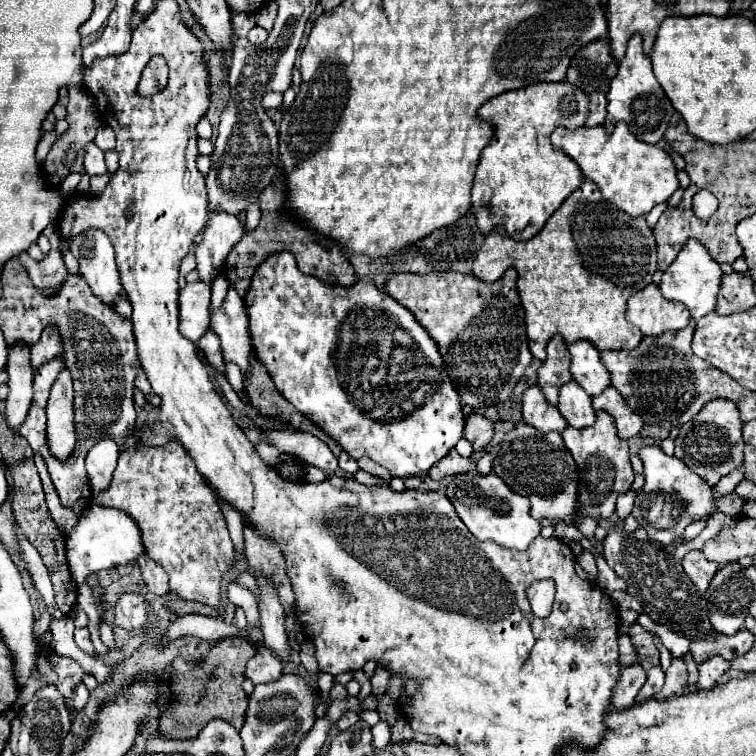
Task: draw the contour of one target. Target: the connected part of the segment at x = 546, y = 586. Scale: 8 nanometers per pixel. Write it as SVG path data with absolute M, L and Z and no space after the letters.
M551 580L533 582L527 588L527 598L531 602L531 610L535 616L539 616L539 618L549 616L551 604L553 604L553 594L555 594L555 584Z

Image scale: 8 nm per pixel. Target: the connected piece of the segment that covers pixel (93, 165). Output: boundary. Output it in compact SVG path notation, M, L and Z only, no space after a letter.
M95 142L87 144L87 152L85 152L85 172L89 176L101 176L101 174L107 172L103 150Z

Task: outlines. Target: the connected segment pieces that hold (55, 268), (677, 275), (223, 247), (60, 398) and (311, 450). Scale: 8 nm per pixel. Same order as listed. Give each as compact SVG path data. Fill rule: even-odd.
M51 224L47 230L45 230L49 242L51 242L51 250L43 256L43 260L33 260L27 252L19 254L17 258L23 262L31 282L35 288L41 290L41 294L49 296L55 292L55 288L65 280L67 276L67 268L63 264L63 256L61 256L61 250L59 250L59 234L57 234L57 224Z
M687 238L683 250L677 254L677 260L665 270L659 288L667 300L683 302L689 308L691 318L697 322L701 316L715 310L721 278L723 278L723 270L717 262L713 262L709 250L705 250L699 242L695 242L695 238Z
M211 210L209 222L201 230L195 240L195 256L197 270L203 282L211 284L211 272L215 268L225 266L225 256L231 252L235 242L241 240L245 232L245 224L235 214L227 214L225 210Z
M63 370L53 384L47 404L47 446L51 454L65 460L75 448L73 426L73 384L69 370Z
M261 428L265 440L275 446L279 452L287 452L303 460L305 464L317 466L325 472L337 472L337 458L333 452L313 434L301 430L275 430L275 428Z

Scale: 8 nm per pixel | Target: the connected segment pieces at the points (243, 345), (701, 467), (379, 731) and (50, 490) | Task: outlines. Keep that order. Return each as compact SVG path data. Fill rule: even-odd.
M229 290L223 304L211 314L211 330L219 336L221 340L221 348L223 348L223 360L225 362L233 362L239 366L239 370L243 374L247 374L251 370L251 338L249 338L249 318L245 314L245 306L243 300L239 298L239 294L235 290Z
M711 400L699 414L679 428L679 436L675 438L675 456L681 458L693 472L697 472L711 486L719 482L721 476L743 466L743 448L745 442L741 438L743 422L739 418L739 408L727 400Z
M378 722L372 728L373 734L373 746L376 749L384 749L390 742L390 736L388 736L388 729L390 726L386 722Z
M35 454L35 466L39 470L39 476L41 476L41 482L43 482L43 490L45 490L45 500L47 500L47 508L49 508L49 514L51 518L55 520L57 524L57 530L67 534L67 530L73 528L75 520L77 520L77 514L71 510L71 508L65 508L61 502L59 502L59 496L57 496L57 490L47 474L47 468L45 468L45 462L41 458L41 454Z

